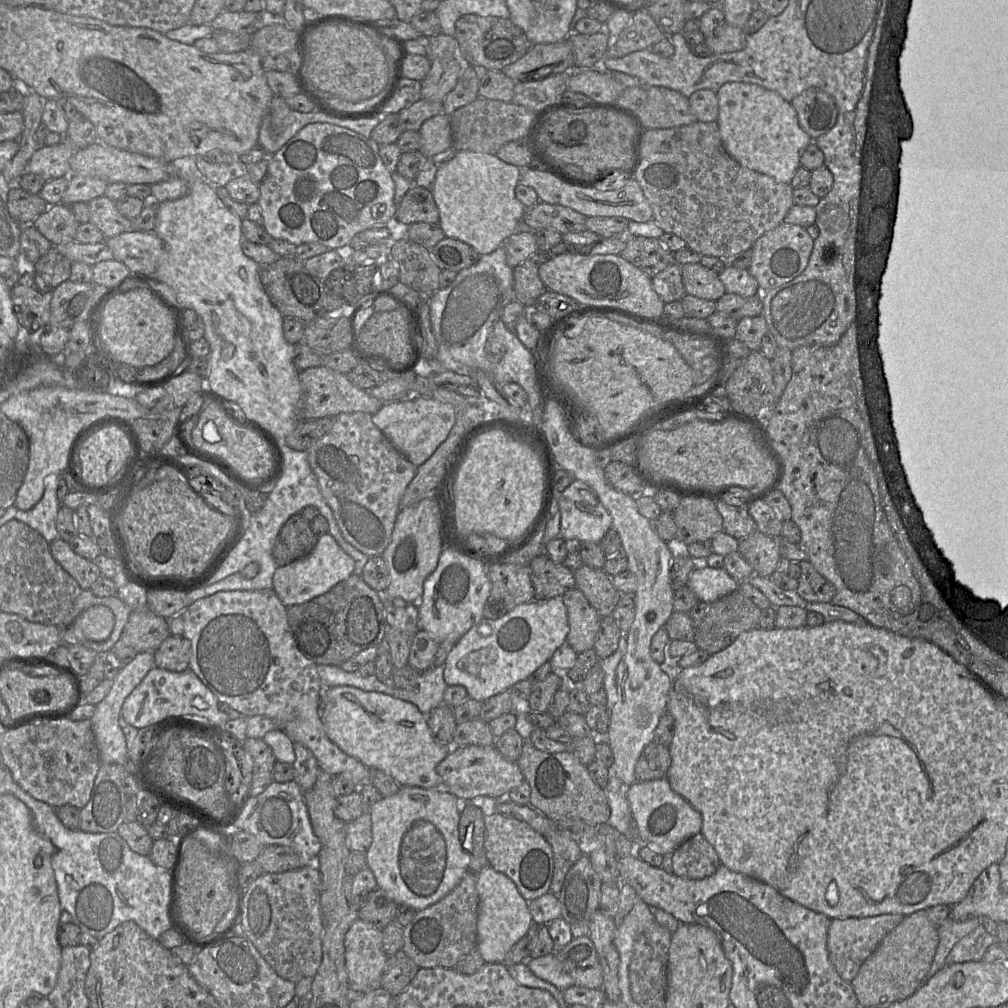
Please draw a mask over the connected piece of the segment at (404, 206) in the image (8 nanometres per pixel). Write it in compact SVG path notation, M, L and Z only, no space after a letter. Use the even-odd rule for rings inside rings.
M416 186L408 190L397 207L401 228L418 222L439 223L439 211L430 190Z

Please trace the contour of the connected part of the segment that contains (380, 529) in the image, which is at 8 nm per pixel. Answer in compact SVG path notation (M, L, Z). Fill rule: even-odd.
M366 412L335 416L331 430L308 448L307 455L344 539L369 557L382 555L391 541L402 496L418 467L392 445Z

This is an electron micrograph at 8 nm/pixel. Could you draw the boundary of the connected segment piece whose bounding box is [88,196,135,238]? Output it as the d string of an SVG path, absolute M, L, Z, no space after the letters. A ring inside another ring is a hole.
M100 196L88 202L90 222L102 231L105 238L135 231L133 221L118 211L115 202L106 196Z

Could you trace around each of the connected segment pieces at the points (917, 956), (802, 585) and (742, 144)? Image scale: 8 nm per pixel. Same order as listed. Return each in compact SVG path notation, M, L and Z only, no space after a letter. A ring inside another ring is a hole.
M926 910L906 916L883 938L852 980L859 1006L884 1007L914 994L929 973L938 944L938 928L929 920Z
M808 561L798 563L801 568L801 577L797 592L807 602L830 602L835 595L834 586L826 580Z
M727 82L716 92L717 124L726 152L741 166L790 184L800 167L802 151L813 139L801 129L792 104L758 84Z

